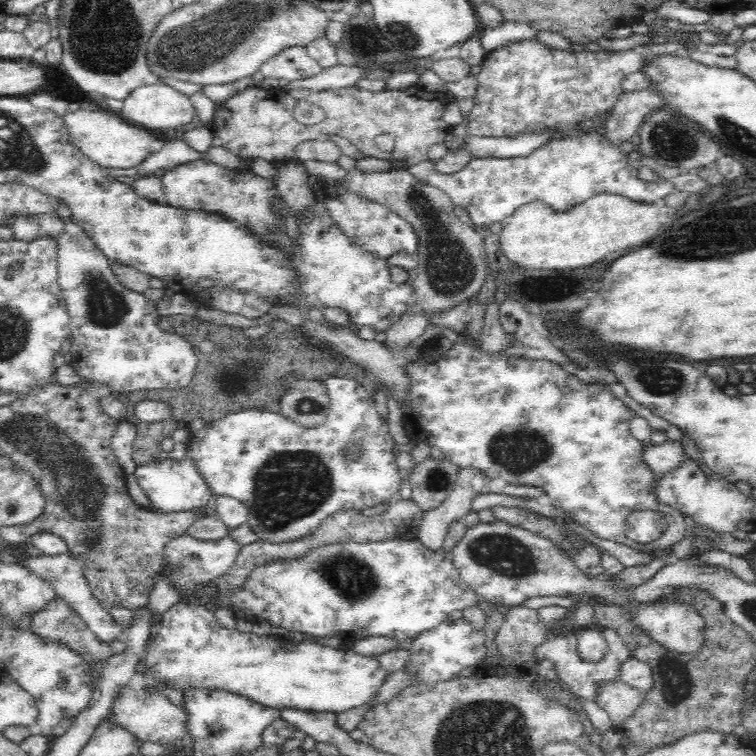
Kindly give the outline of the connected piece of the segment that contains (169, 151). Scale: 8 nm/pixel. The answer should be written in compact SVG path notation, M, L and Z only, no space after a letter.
M172 139L164 142L159 151L148 154L137 166L139 174L152 174L156 169L169 171L182 164L188 164L193 160L200 159L200 152L192 150L182 139Z

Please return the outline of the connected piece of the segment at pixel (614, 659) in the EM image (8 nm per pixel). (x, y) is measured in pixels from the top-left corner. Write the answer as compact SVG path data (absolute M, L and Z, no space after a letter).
M603 628L601 633L607 642L608 652L606 652L606 656L600 662L584 662L578 656L577 636L572 634L563 635L559 633L556 637L548 637L540 646L534 648L533 655L538 662L541 660L551 660L556 665L556 671L566 681L566 686L572 693L580 697L586 697L588 700L595 700L597 684L600 681L617 677L617 672L622 662L630 657L626 641L617 630Z

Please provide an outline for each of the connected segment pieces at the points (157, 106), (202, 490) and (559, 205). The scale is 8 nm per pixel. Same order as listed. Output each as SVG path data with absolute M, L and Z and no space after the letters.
M166 84L138 87L126 100L120 117L130 125L149 130L168 130L194 118L189 97Z
M160 453L157 458L138 466L135 470L140 488L150 497L152 509L160 513L174 511L202 511L202 507L212 498L210 484L200 473L196 461L190 457L182 457L180 460Z
M586 132L580 138L564 138L550 140L530 154L514 158L474 158L470 159L462 170L454 174L438 174L434 170L434 161L425 160L418 164L408 163L406 169L414 178L435 186L448 194L450 200L470 215L474 226L483 229L484 226L503 223L510 218L522 205L540 201L552 210L566 212L578 206L581 202L590 200L598 194L614 194L629 198L632 202L655 203L666 198L674 188L670 181L659 179L658 182L644 182L638 177L638 170L628 163L628 155L623 154L616 146L612 146L604 133Z

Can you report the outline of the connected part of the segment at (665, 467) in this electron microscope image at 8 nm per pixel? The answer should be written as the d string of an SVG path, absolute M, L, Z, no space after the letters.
M667 439L660 444L644 442L639 457L648 470L661 475L676 468L683 461L683 454L680 441Z

